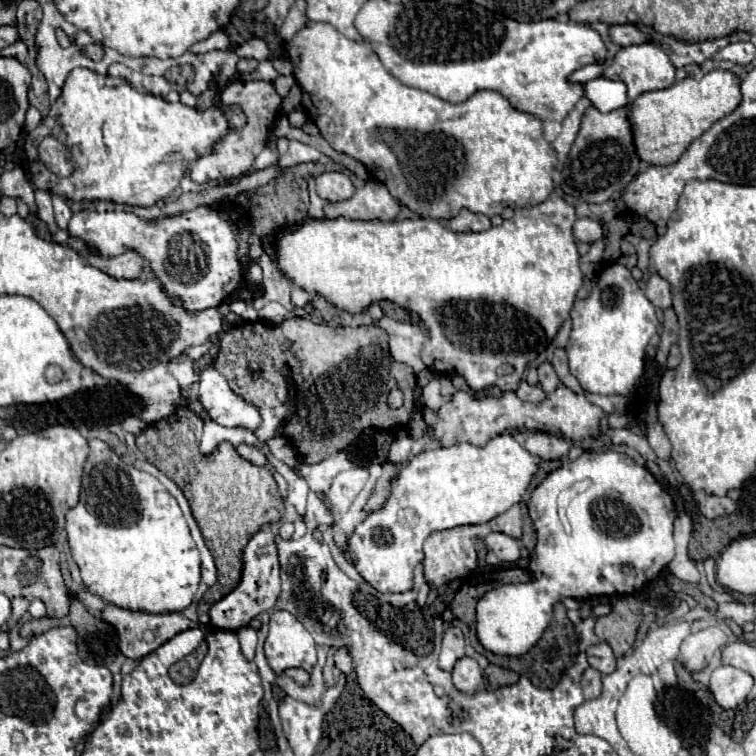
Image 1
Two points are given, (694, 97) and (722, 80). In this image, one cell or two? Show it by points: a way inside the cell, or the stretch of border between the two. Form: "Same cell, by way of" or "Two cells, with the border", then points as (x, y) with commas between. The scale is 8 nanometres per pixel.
Same cell, by way of (712, 102), (716, 82)

